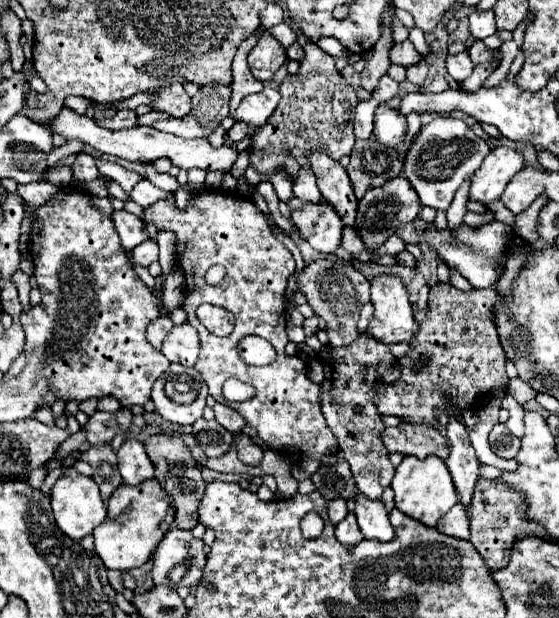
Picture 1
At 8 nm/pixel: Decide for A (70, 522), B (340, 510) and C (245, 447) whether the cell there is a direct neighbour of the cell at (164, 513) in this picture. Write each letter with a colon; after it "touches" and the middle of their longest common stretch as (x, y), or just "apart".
A: touches (103, 520)
B: apart
C: apart

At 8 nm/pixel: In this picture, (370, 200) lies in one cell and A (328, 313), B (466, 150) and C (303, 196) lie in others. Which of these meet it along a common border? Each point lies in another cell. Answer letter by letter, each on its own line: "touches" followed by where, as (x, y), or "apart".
A: apart
B: touches (413, 187)
C: apart

